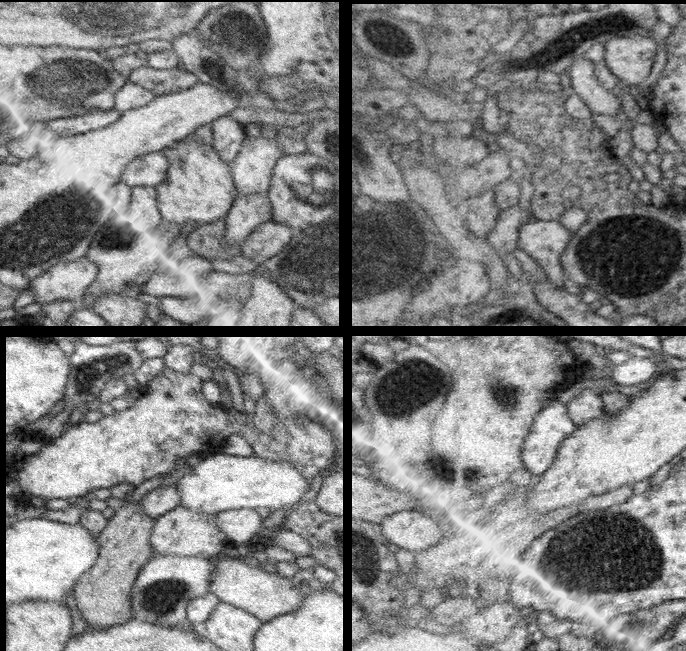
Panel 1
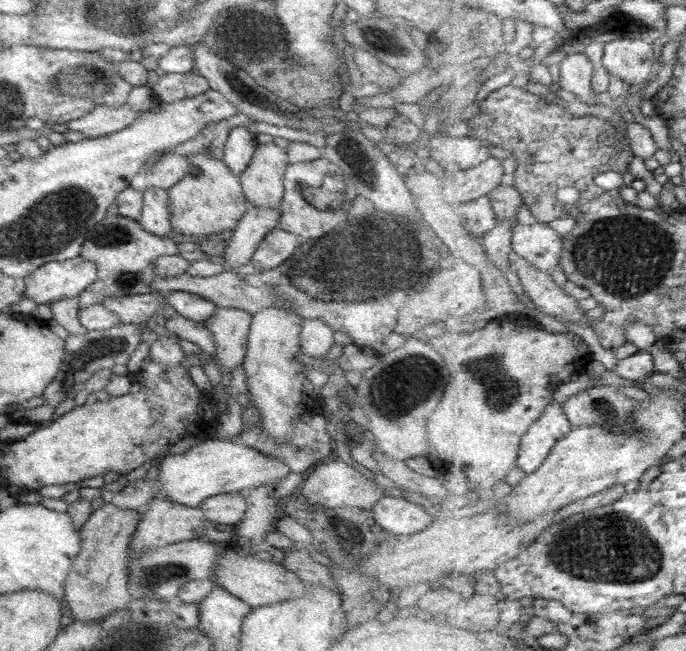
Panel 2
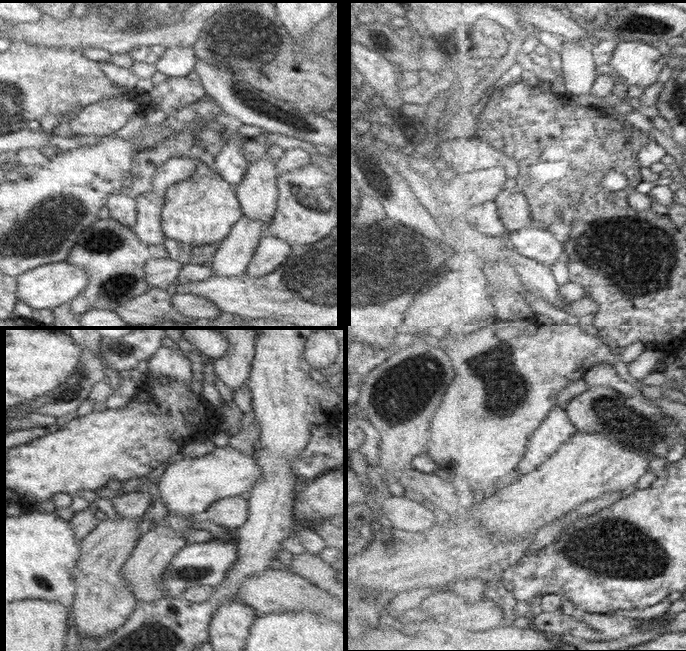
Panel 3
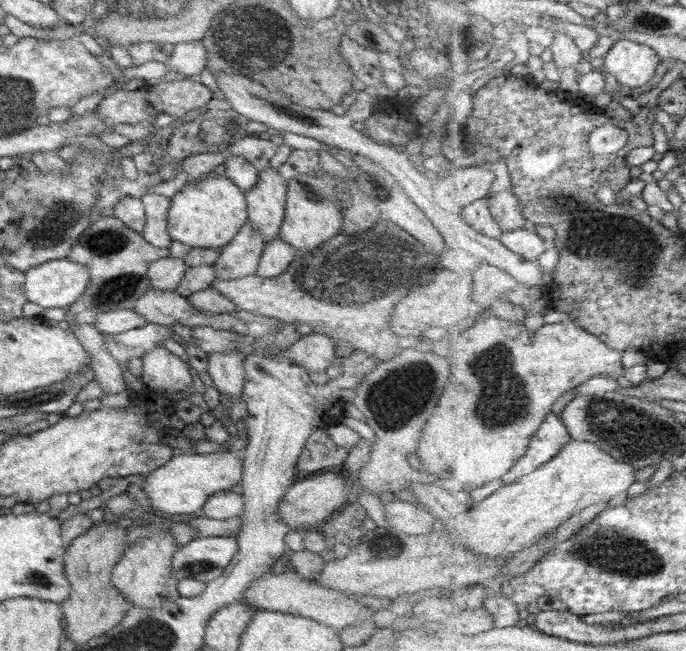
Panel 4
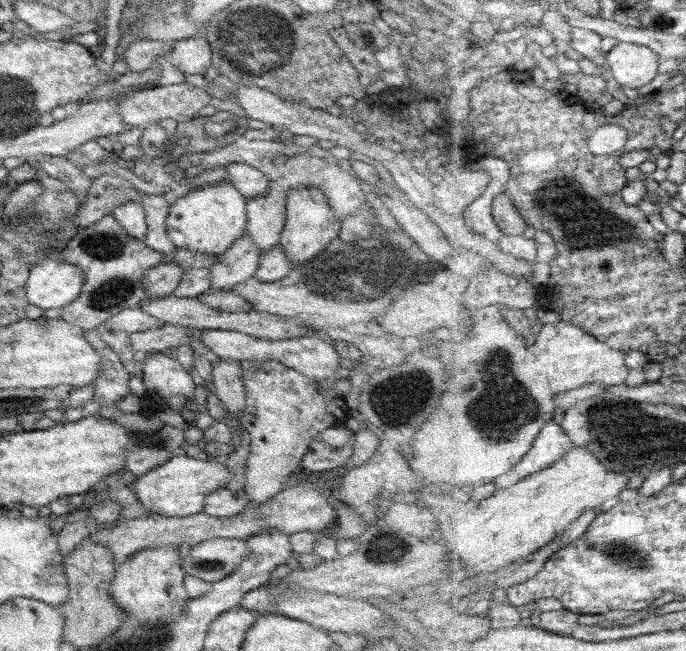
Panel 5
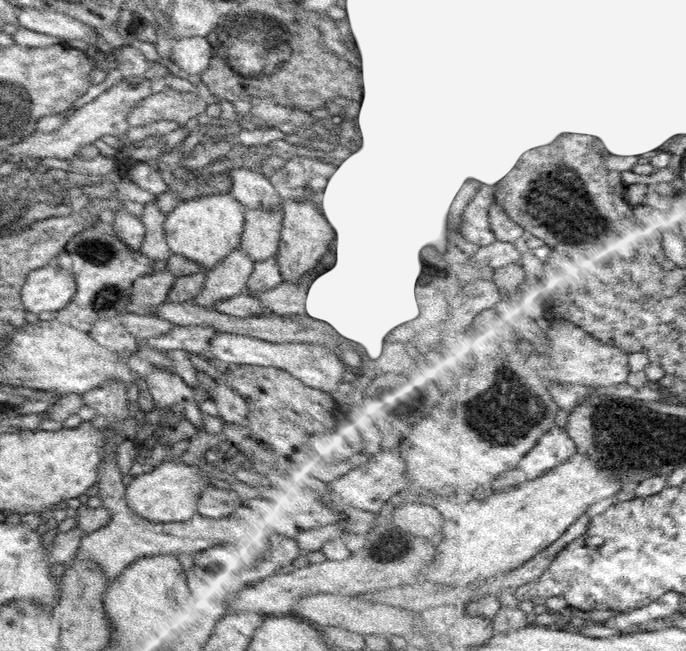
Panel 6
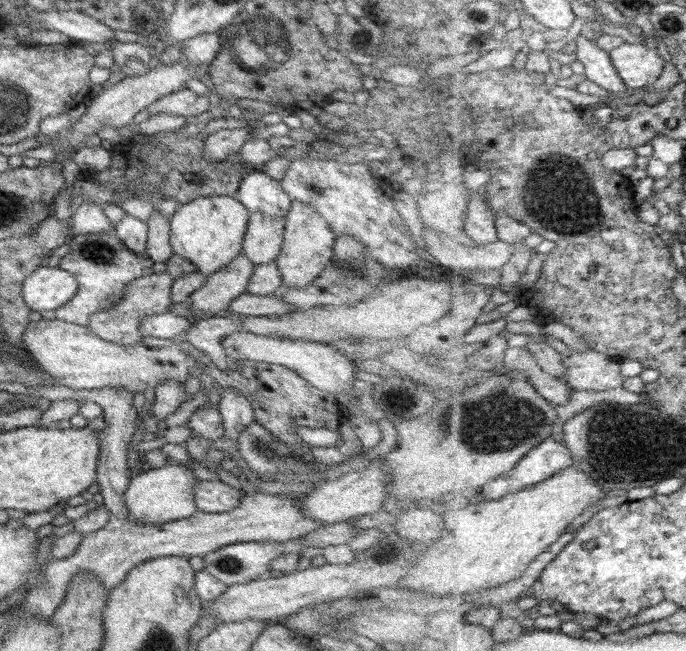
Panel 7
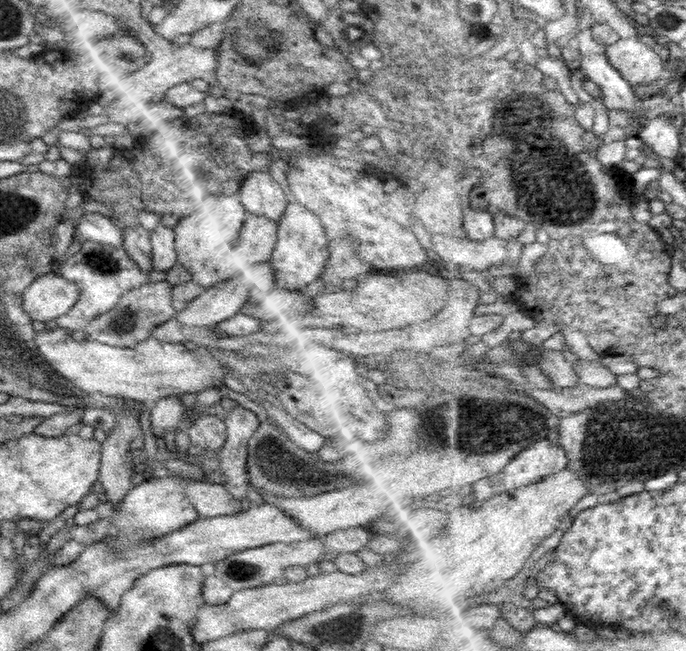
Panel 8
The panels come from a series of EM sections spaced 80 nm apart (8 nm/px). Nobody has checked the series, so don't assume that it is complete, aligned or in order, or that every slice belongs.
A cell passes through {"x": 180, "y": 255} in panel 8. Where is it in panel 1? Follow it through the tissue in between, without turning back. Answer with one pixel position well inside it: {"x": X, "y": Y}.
{"x": 198, "y": 189}

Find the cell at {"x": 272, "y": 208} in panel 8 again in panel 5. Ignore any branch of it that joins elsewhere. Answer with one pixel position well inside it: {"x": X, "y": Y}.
{"x": 251, "y": 184}

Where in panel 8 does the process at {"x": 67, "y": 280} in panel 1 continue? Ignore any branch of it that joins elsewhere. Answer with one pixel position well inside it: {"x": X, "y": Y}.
{"x": 47, "y": 298}

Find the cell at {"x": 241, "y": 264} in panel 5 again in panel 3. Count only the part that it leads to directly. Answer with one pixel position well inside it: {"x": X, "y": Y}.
{"x": 232, "y": 256}

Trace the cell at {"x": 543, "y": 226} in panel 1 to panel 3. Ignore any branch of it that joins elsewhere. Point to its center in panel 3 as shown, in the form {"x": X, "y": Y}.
{"x": 538, "y": 244}

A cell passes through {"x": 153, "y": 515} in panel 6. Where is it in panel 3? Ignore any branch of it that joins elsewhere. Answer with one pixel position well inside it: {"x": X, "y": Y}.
{"x": 189, "y": 487}

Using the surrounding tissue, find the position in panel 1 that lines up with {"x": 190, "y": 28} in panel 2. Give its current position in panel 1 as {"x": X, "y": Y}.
{"x": 180, "y": 25}

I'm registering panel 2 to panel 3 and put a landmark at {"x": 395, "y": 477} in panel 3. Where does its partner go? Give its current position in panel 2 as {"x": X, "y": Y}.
{"x": 391, "y": 479}

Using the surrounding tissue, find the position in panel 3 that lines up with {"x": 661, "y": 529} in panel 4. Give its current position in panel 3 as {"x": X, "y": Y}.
{"x": 665, "y": 527}

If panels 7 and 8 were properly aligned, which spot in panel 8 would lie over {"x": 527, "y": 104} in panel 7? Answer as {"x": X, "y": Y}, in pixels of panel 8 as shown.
{"x": 523, "y": 98}

